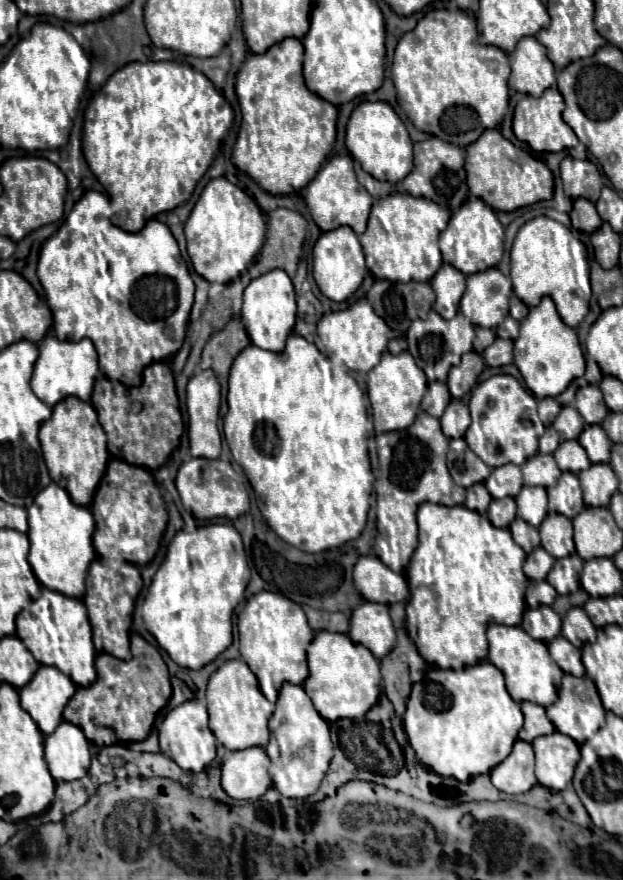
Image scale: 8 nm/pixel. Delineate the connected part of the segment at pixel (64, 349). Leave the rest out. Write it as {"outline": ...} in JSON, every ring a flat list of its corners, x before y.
{"outline":[[46,336,40,342,40,358,36,360,30,384,34,394,48,406,54,406,62,398,74,396,74,394,80,400,88,402,96,374,98,374,98,354,92,342,88,342,88,338,80,342,60,342,56,336]]}

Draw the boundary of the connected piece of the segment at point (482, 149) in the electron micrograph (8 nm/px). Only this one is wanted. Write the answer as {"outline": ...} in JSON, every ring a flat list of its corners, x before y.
{"outline":[[484,130,484,134,466,148,466,182,474,196,482,198,494,210,512,212,516,208,548,200,554,192,554,180,548,166,536,160,532,154,522,152,522,164,512,158,518,156,518,150,512,142,508,142,498,130]]}

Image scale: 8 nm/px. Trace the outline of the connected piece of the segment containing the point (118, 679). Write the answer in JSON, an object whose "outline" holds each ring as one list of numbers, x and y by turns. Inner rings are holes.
{"outline":[[136,632,132,634,130,644,130,662,118,660,106,652,98,654,96,682,92,682,92,686,78,688,64,708,64,720,80,726,84,730,84,736,98,748,144,740,150,734,156,712,170,700,172,694,168,666,164,664,160,652]]}

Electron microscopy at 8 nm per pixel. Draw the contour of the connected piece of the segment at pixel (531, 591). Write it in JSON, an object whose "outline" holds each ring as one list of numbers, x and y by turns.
{"outline":[[544,580,544,582,531,582,526,590,526,604,529,608,537,608,541,605,552,605,556,598,556,590]]}

